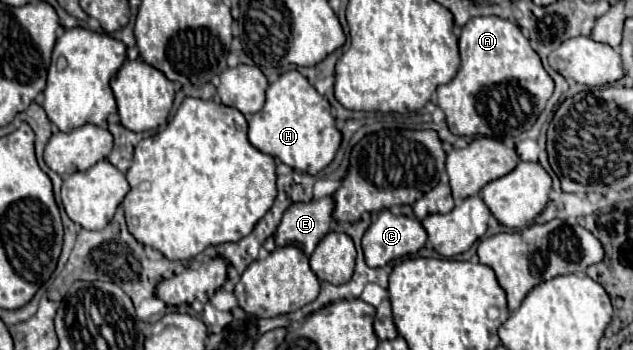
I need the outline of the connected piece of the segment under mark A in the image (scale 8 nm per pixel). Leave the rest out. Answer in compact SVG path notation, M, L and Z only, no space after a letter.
M478 16L462 28L458 46L460 70L448 84L436 90L436 104L446 114L450 132L456 136L504 140L530 130L554 92L554 80L544 70L540 56L530 48L520 28L498 16Z

